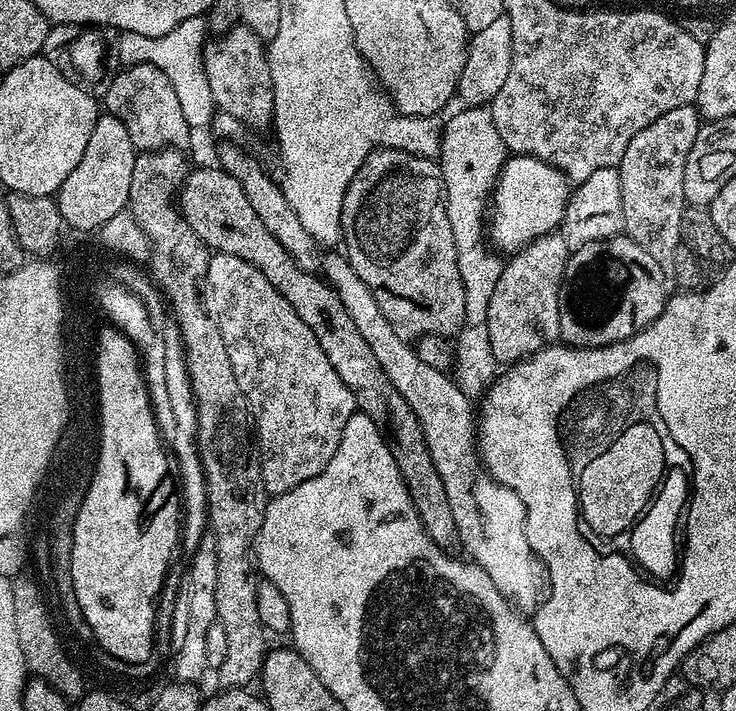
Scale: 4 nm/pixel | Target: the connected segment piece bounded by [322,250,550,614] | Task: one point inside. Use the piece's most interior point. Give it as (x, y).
(491, 519)

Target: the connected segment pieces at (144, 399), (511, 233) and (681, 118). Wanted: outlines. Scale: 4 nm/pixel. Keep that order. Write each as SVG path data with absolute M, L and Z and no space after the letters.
M106 326L102 330L104 344L100 344L100 392L104 392L104 454L101 456L100 470L97 472L96 483L88 494L88 501L84 503L83 512L76 528L76 560L71 560L66 569L67 579L76 578L76 591L80 596L80 602L84 605L84 611L92 626L96 630L100 641L105 648L111 649L112 653L122 656L126 660L149 660L153 659L152 639L156 636L156 595L164 584L164 575L168 572L168 563L172 560L172 551L178 548L178 541L182 535L182 500L178 495L178 484L175 479L168 477L170 472L170 456L166 451L165 441L160 435L160 428L156 425L156 419L152 413L152 403L148 397L148 387L144 381L144 370L140 367L140 356L136 347L132 345L117 328Z
M509 155L496 179L496 187L490 193L486 236L491 247L511 254L527 246L534 238L557 231L564 217L569 191L570 181L554 166L533 156Z
M693 105L678 106L678 110L666 110L662 118L654 118L646 130L638 130L626 146L618 165L622 182L622 210L624 211L623 235L638 242L658 261L671 257L680 243L682 214L686 207L682 174L686 174L686 158L702 117Z

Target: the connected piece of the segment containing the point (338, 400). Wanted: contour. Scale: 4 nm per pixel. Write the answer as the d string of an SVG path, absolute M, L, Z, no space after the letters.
M221 252L209 255L202 295L205 305L210 306L212 315L216 317L216 325L222 330L222 342L226 342L230 364L234 366L238 386L254 421L264 491L269 497L286 494L286 490L294 490L294 486L314 478L326 462L334 458L334 450L338 450L338 442L342 442L346 422L350 422L352 415L358 411L354 394L346 390L342 378L338 378L326 354L322 354L322 346L318 346L314 330L298 318L294 306L290 306L290 302L286 302L286 298L282 298L270 282L266 282L263 274L250 266L250 262Z

